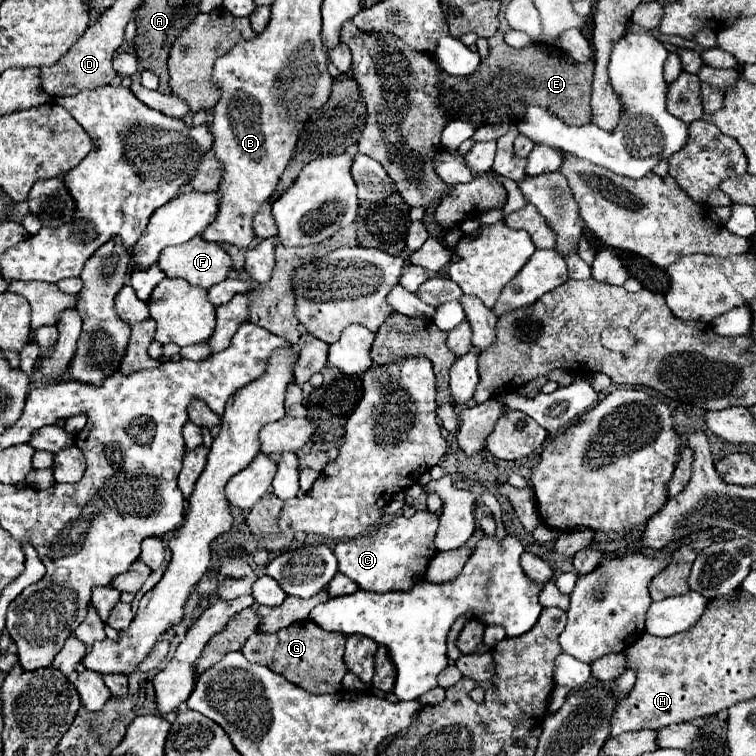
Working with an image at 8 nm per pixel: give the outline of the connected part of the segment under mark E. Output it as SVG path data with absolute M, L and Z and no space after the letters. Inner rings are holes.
M498 14L498 32L488 40L490 52L480 62L478 70L470 76L450 76L440 66L440 104L450 120L470 122L474 128L486 124L510 124L520 122L528 106L540 106L550 110L556 118L570 126L582 126L590 122L590 94L594 60L576 62L556 46L532 44L530 48L514 50L504 44L504 34L510 26L504 14ZM460 106L460 110L458 110Z

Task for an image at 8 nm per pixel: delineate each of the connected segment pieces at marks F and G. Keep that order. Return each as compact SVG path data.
M198 236L180 246L168 246L162 250L158 266L168 278L184 278L190 284L208 290L228 278L232 260L220 244L206 242Z
M302 620L274 634L252 634L242 648L242 654L248 658L248 662L268 666L272 672L284 676L288 682L304 688L310 694L328 694L342 688L340 682L348 672L342 660L344 640L346 636L340 632L326 632L312 620Z

